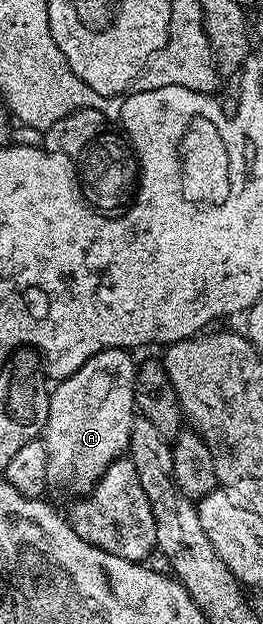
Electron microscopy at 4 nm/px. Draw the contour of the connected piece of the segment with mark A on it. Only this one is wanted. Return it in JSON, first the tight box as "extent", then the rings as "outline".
{"extent":[42,347,136,497],"outline":[[[123,347],[98,352],[78,373],[59,380],[48,396],[48,419],[44,423],[42,438],[46,445],[46,477],[48,487],[61,487],[71,497],[83,497],[95,487],[106,469],[115,459],[127,452],[128,438],[132,432],[132,421],[136,411],[136,368],[133,352]]]}

